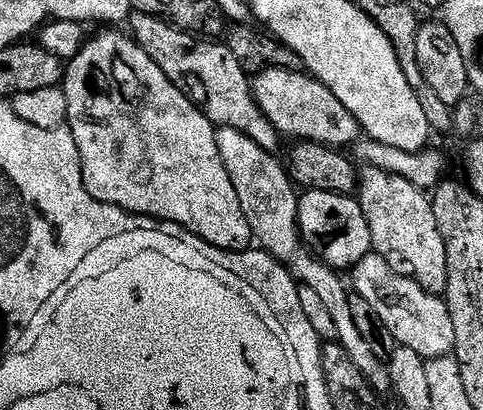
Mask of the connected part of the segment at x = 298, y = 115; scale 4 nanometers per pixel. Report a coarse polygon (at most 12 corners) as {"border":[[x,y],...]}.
{"border":[[306,72],[251,78],[261,112],[291,140],[351,148],[353,112]]}

